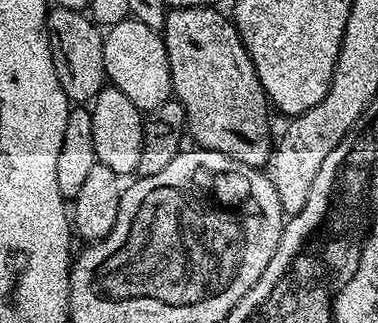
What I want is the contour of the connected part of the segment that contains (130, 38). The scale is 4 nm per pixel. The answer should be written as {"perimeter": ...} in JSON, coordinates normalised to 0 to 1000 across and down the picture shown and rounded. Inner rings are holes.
{"perimeter":[[[341,50],[312,74],[283,84],[272,124],[278,245],[310,266],[373,347],[418,334],[458,300],[444,164],[434,121],[415,96]]]}

